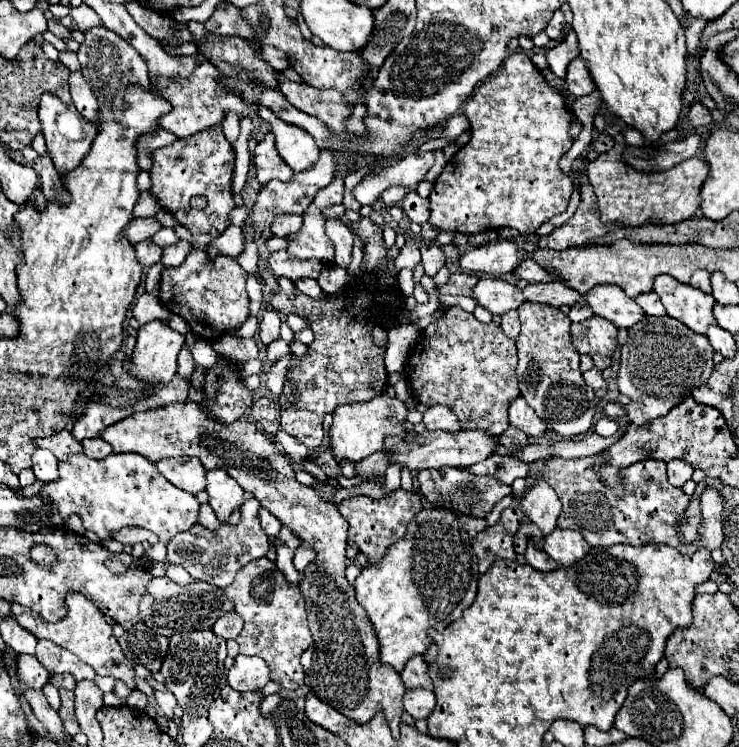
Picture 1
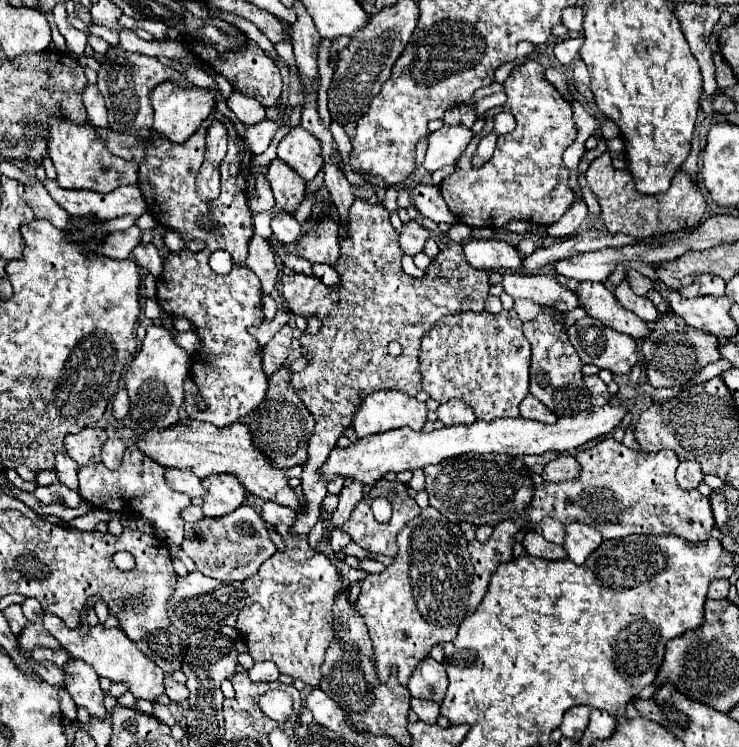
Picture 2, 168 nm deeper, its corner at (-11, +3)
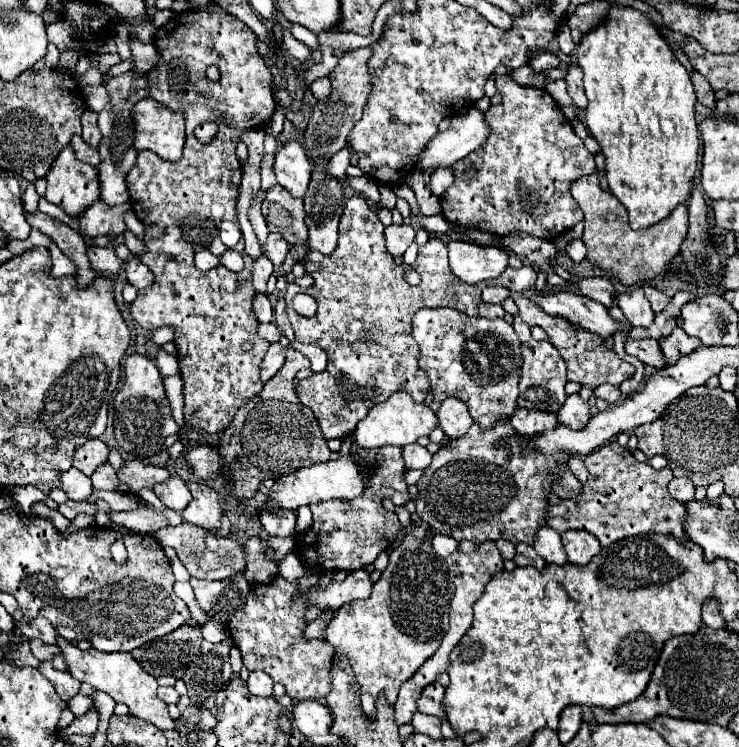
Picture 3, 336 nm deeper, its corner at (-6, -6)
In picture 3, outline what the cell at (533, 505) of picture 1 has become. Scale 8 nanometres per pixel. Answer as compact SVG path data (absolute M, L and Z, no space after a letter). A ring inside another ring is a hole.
M546 525L536 531L534 549L538 551L538 555L540 555L546 563L554 563L554 565L564 565L564 563L568 563L566 551L564 551L562 541L560 541L560 533L556 533L554 529L550 529L550 527L546 527Z

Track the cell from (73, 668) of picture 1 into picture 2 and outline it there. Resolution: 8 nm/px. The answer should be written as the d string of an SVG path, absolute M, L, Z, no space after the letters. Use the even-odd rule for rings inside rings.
M37 622L37 624L27 624L23 634L19 636L21 646L27 646L31 652L35 646L47 646L47 648L59 648L59 642Z

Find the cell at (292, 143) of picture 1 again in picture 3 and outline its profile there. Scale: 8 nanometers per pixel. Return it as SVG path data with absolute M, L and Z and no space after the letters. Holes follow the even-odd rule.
M288 141L278 153L274 163L278 185L282 185L292 197L304 197L306 177L310 177L310 161L304 147L298 141Z

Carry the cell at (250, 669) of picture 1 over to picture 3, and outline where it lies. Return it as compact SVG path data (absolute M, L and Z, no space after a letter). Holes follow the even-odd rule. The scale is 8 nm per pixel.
M252 671L248 677L248 689L252 695L272 697L272 679L264 671Z

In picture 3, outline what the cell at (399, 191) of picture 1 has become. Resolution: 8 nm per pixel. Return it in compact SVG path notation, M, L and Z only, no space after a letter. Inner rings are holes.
M380 183L378 189L380 189L380 195L382 195L382 203L378 205L378 209L380 209L380 207L394 209L394 205L396 205L396 195L392 193L392 189L390 189L388 185L384 185L384 183Z

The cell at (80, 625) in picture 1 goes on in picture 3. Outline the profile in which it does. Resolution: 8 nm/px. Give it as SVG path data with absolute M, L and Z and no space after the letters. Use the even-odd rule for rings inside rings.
M58 637L58 647L62 649L66 663L68 663L68 671L74 679L92 685L94 689L106 691L116 703L124 703L130 709L130 715L144 719L152 725L156 725L162 731L168 729L176 729L176 721L168 715L166 703L162 699L156 697L156 689L158 683L152 675L148 675L130 653L102 653L102 651L80 651L76 645L68 643L66 639Z

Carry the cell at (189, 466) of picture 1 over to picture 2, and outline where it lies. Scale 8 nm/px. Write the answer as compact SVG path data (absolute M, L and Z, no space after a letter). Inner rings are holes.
M169 468L165 472L165 480L169 484L169 488L189 494L189 496L203 496L203 484L201 480L193 474L193 470L179 470L179 468Z

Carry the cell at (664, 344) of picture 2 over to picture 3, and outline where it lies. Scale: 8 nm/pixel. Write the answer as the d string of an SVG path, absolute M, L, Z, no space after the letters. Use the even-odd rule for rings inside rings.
M674 327L674 331L660 339L660 347L662 347L662 353L666 357L666 363L676 363L680 357L692 353L696 347L700 347L698 339L694 337L688 337L680 327Z

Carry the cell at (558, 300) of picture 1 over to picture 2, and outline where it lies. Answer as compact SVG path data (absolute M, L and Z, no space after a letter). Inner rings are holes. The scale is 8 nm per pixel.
M581 282L575 290L579 304L585 308L589 316L595 316L603 324L615 328L617 332L625 332L633 338L645 338L647 324L635 318L629 310L625 310L611 290L607 290L601 282Z

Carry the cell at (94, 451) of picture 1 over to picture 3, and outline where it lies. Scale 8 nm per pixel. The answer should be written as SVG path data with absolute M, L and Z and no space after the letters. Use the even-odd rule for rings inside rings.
M104 463L102 467L98 467L92 475L92 485L94 489L106 489L106 491L116 491L120 481L116 477L116 471L110 463Z

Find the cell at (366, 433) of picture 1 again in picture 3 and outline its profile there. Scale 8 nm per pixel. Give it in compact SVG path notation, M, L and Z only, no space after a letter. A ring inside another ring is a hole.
M394 393L390 395L390 399L386 399L384 403L376 403L366 419L362 419L356 427L356 445L366 447L366 449L376 449L382 445L396 445L396 447L404 447L408 443L416 443L420 437L430 435L434 429L438 427L438 417L436 413L426 405L426 403L414 403L412 395L408 393Z

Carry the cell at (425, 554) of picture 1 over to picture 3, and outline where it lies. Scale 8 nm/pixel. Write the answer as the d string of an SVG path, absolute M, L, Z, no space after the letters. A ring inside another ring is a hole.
M408 535L390 553L390 563L382 573L380 581L374 583L370 599L344 603L336 611L334 619L326 629L326 641L334 647L332 659L334 661L340 661L342 657L348 659L352 671L356 673L356 683L360 685L360 705L368 719L376 717L374 701L380 693L384 693L386 701L394 703L398 697L400 685L408 681L418 671L418 667L430 659L430 655L436 653L440 639L444 637L448 627L448 607L450 607L452 595L454 595L454 585L446 571L446 561L434 555L430 537L426 537L422 543L422 539Z

